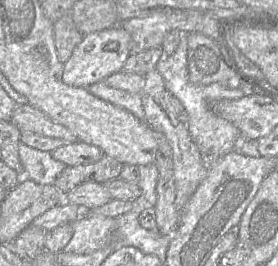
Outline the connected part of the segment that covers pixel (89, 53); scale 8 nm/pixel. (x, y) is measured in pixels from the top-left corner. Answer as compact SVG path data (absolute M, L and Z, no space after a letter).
M116 26L84 36L63 67L63 82L73 87L88 86L104 81L108 76L121 72L130 55L130 34L121 26Z

